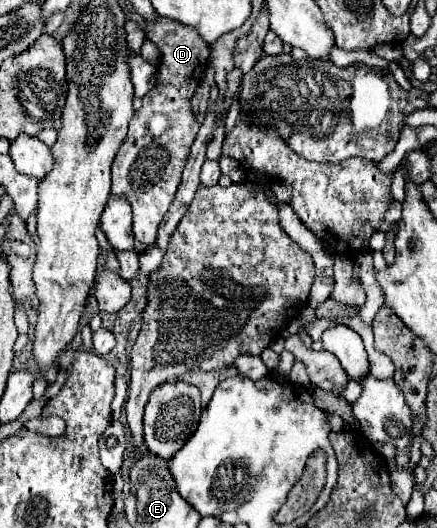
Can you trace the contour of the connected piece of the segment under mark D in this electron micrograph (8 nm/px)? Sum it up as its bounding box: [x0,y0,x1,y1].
[111,18,209,254]

